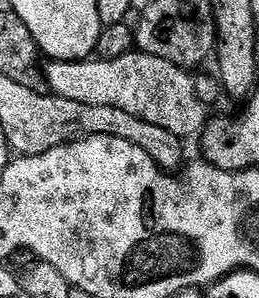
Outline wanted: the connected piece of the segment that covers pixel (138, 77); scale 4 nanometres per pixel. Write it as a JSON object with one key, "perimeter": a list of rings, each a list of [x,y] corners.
{"perimeter":[[[133,50],[117,60],[58,60],[54,68],[56,81],[55,78],[51,81],[51,91],[70,102],[86,106],[114,106],[182,138],[198,135],[208,120],[200,92],[192,81],[193,73],[179,68],[174,62],[166,62],[166,58]]]}

